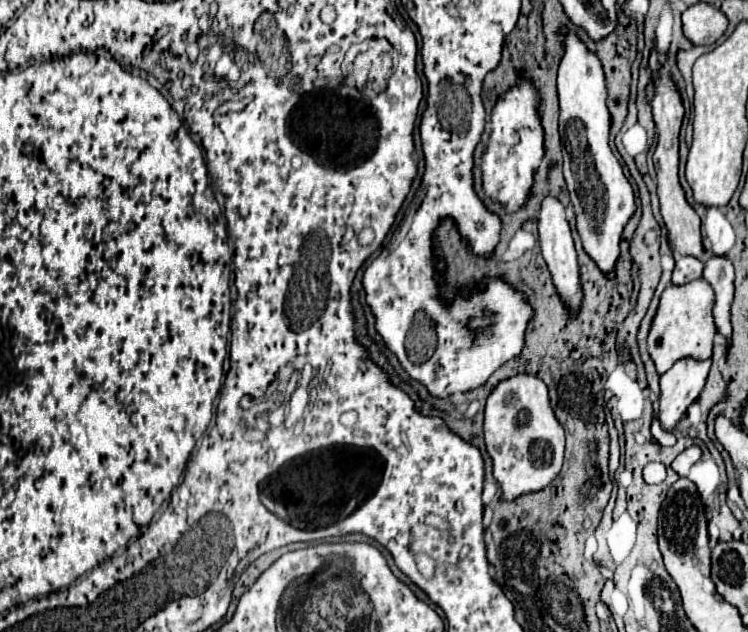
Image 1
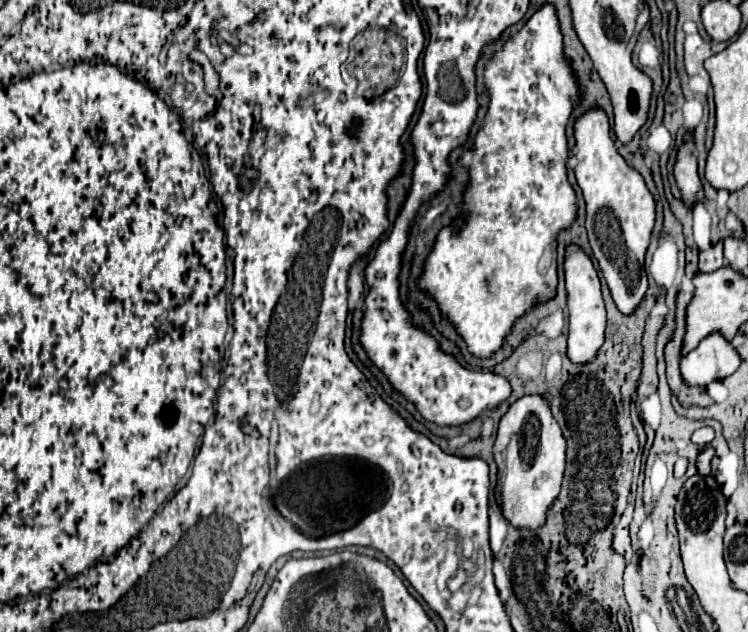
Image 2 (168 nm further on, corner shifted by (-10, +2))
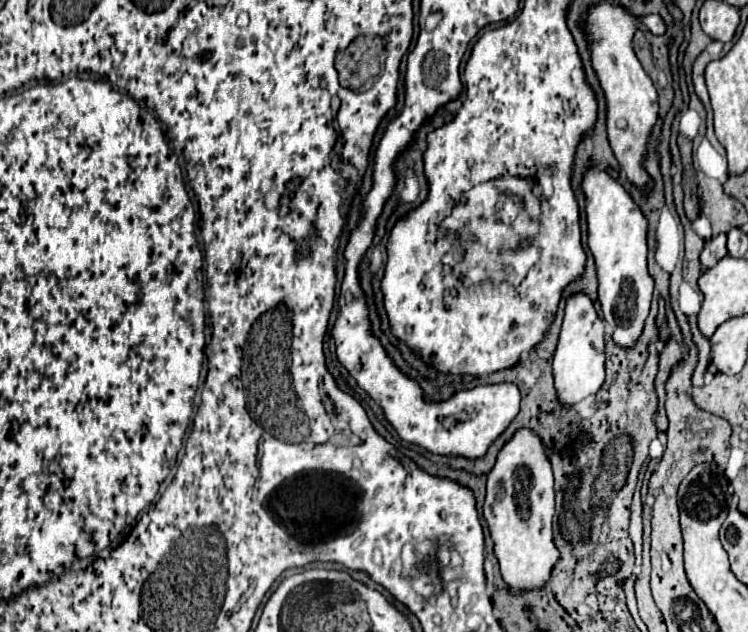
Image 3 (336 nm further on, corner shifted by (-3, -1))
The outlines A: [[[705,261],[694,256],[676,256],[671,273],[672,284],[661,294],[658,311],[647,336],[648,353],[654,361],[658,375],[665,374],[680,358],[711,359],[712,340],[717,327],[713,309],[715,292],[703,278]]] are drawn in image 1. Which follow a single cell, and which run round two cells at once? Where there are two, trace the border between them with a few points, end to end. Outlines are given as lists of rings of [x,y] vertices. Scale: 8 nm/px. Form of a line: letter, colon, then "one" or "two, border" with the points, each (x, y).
A: two, border (702, 277), (679, 285), (672, 284)

